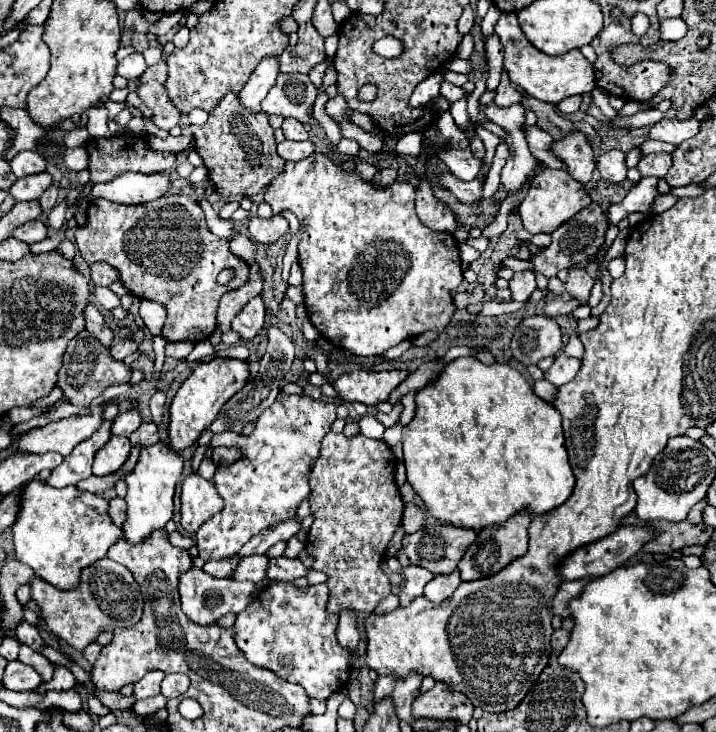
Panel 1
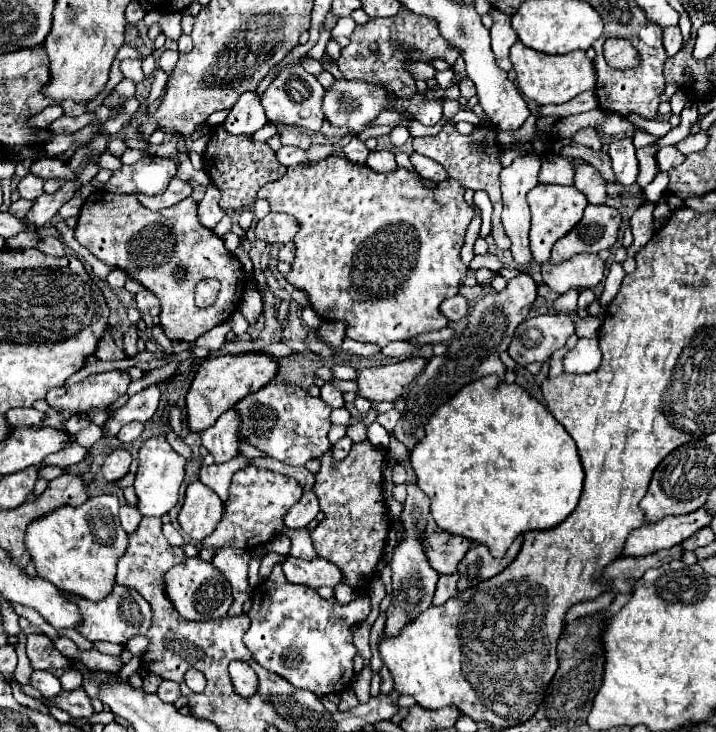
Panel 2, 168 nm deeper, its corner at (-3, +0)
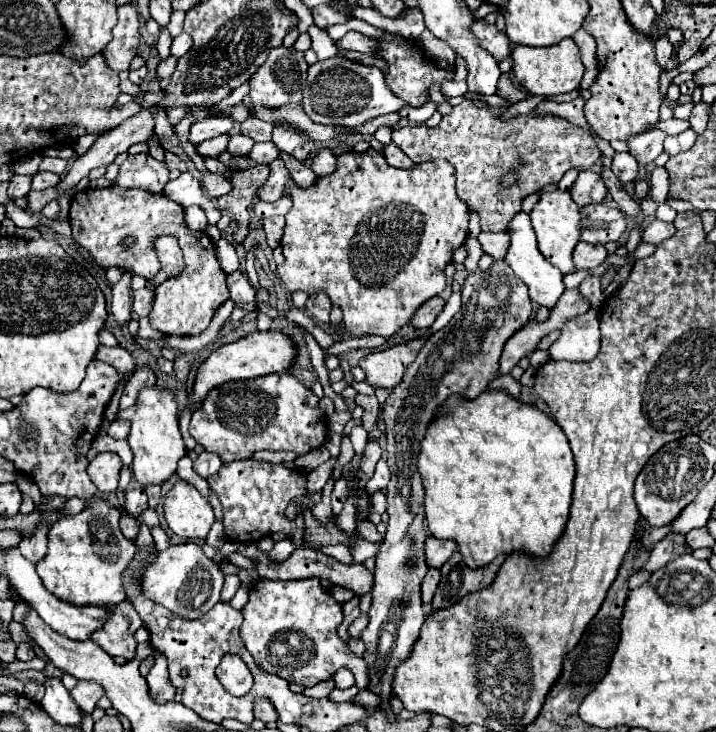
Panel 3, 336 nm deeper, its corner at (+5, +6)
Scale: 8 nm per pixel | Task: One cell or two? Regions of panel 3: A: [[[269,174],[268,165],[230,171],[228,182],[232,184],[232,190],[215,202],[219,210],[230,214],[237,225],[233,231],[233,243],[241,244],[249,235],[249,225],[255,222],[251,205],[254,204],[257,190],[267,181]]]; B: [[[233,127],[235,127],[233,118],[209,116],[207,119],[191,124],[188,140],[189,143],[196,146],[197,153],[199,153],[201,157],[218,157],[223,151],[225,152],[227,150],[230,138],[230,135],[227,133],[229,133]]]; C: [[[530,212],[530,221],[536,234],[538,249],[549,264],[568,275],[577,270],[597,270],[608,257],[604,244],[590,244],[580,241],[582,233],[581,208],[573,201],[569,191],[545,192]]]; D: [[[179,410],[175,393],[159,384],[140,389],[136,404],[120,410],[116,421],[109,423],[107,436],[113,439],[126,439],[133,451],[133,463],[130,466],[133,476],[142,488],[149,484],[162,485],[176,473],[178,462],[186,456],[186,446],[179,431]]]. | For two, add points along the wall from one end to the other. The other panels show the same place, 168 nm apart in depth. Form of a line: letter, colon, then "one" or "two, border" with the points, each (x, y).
A: one
B: two, border (226, 134), (223, 133), (208, 138), (196, 146)
C: two, border (579, 239), (571, 255), (573, 264), (578, 269)
D: two, border (118, 418), (125, 418), (130, 423), (130, 429), (126, 436), (127, 439)

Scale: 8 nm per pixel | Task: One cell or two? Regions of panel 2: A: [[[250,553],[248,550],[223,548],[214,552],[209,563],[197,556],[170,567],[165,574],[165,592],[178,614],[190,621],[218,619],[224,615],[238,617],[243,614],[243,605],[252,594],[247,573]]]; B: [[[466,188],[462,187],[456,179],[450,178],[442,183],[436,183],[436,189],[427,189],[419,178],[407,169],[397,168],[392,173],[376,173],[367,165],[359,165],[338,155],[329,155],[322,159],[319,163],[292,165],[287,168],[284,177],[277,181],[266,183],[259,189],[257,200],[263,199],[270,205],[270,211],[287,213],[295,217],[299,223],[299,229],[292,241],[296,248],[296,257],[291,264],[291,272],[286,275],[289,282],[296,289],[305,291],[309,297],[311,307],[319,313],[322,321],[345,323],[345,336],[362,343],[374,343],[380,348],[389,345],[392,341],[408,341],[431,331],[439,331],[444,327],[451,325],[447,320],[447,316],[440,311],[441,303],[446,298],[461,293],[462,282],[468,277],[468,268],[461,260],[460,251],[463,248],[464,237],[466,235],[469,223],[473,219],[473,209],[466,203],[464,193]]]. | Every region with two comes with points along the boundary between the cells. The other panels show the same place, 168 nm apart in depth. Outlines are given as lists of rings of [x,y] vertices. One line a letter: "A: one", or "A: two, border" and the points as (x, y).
A: two, border (211, 561), (231, 587), (233, 603), (226, 612), (227, 614)
B: one

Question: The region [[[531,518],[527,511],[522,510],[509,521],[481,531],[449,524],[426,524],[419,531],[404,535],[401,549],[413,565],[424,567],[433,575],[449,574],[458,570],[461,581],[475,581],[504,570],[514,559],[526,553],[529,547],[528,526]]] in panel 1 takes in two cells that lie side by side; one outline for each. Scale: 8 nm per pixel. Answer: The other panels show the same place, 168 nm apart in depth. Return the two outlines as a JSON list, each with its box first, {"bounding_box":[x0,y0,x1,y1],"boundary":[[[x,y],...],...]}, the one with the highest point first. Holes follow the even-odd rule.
[{"bounding_box":[457,510,531,581],"boundary":[[[522,510],[505,523],[478,531],[477,538],[468,546],[464,557],[458,563],[457,570],[461,581],[475,581],[494,575],[496,572],[504,570],[514,559],[524,555],[529,547],[528,526],[531,518],[527,511]]]},{"bounding_box":[402,523,478,575],"boundary":[[[432,523],[426,524],[419,531],[404,535],[402,548],[413,565],[419,565],[432,572],[433,575],[449,574],[457,570],[458,563],[464,557],[468,546],[475,541],[478,531],[454,527],[454,525]]]}]

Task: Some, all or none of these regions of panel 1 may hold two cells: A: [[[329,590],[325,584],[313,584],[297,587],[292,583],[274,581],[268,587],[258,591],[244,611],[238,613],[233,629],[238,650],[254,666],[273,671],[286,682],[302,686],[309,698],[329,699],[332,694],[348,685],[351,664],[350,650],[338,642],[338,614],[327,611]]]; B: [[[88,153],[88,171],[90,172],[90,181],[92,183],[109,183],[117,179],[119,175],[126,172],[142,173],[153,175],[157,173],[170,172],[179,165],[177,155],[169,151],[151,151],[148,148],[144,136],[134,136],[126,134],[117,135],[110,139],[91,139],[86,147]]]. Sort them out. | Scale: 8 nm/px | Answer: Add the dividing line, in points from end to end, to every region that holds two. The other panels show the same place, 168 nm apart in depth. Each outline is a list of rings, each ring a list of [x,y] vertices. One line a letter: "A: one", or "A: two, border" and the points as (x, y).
A: one
B: one

